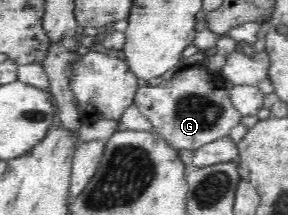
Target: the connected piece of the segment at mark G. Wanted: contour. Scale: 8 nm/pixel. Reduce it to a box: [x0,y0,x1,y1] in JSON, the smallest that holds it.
[132,64,242,150]

